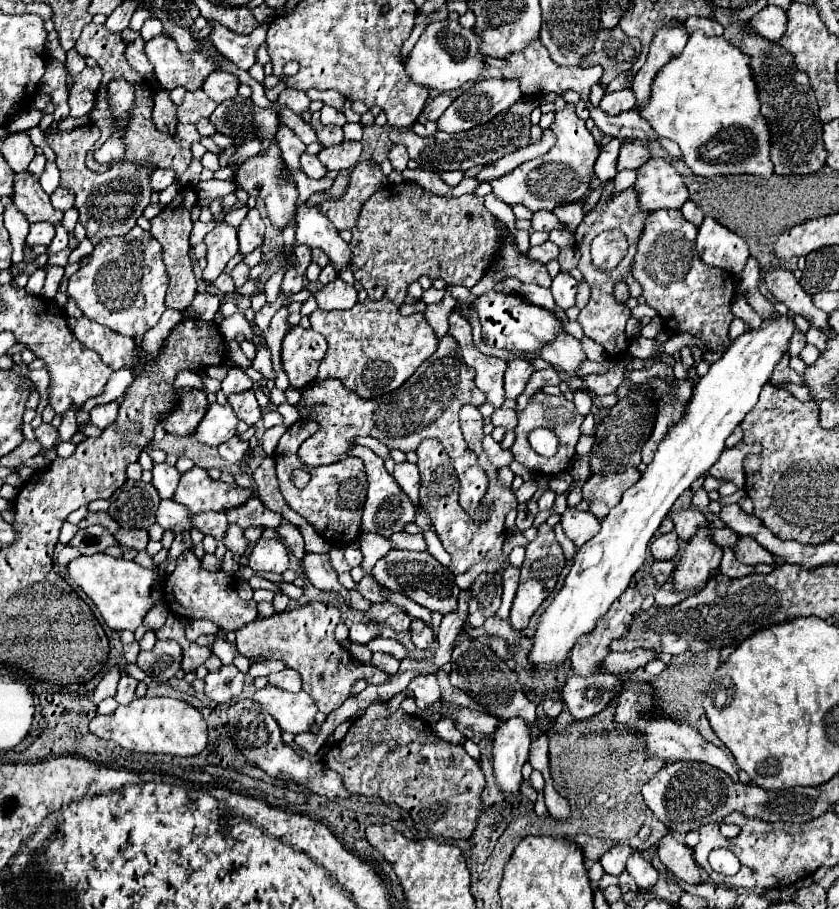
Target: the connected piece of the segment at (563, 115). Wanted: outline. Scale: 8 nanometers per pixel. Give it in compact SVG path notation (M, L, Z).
M568 103L564 109L554 113L556 119L550 125L550 131L556 135L556 143L554 147L546 153L540 155L532 161L522 163L520 167L516 167L514 171L502 175L500 179L494 179L492 191L498 199L502 199L508 205L524 205L530 211L552 211L558 205L566 205L566 203L576 203L582 201L592 189L590 179L594 177L594 163L598 159L600 147L594 141L594 137L590 135L590 131L586 129L584 121L576 115L576 105Z

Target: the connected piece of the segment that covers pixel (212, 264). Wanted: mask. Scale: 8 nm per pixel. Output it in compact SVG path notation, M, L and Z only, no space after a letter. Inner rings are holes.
M224 221L218 223L206 237L204 243L208 245L208 265L204 269L204 281L214 285L216 277L224 271L226 263L238 253L238 235L234 227L228 227Z

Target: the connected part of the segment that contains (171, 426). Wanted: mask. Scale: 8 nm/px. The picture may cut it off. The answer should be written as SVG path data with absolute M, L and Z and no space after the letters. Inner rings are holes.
M178 389L178 391L182 391L182 403L178 403L178 411L174 411L174 415L168 415L162 421L162 427L166 429L166 433L186 437L192 435L200 425L208 409L208 399L204 391L198 389Z

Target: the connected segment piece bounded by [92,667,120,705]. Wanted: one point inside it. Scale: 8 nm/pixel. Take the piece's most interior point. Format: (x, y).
(107, 687)

